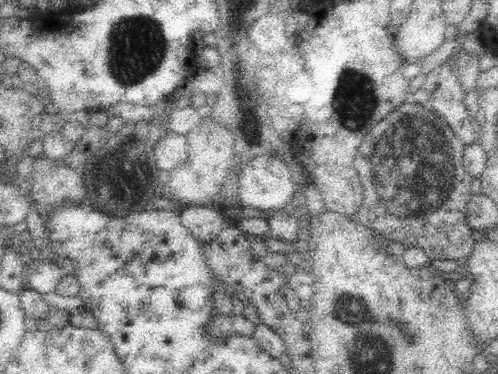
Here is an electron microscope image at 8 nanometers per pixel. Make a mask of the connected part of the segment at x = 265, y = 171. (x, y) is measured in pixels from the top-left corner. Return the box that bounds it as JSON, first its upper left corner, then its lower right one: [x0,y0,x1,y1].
[240,152,296,213]

